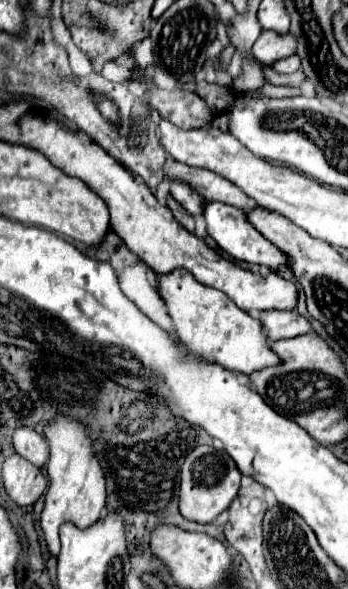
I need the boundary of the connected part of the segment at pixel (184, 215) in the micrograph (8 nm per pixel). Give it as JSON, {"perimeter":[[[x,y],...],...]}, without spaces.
{"perimeter":[[[168,196],[168,200],[166,200],[166,204],[168,204],[168,208],[172,210],[172,214],[174,214],[174,218],[178,220],[178,224],[182,224],[188,232],[194,232],[194,228],[196,228],[196,224],[194,224],[194,216],[190,216],[172,196]]]}

